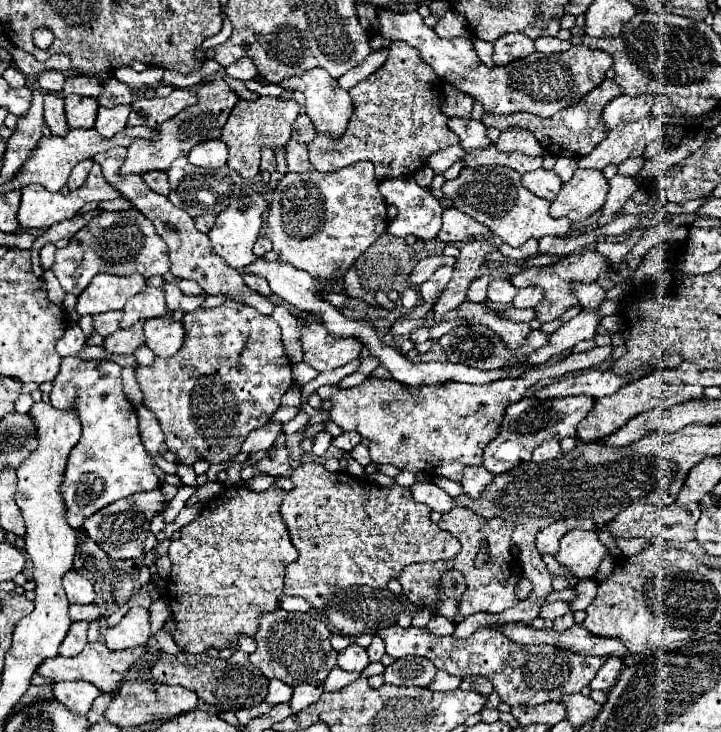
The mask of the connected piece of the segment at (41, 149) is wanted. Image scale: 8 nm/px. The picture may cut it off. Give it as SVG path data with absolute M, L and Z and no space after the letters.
M126 126L120 134L112 136L112 138L102 138L94 128L92 130L70 130L68 136L64 138L58 138L58 136L50 136L50 138L42 138L40 140L40 146L36 148L36 154L32 154L32 158L28 162L24 162L24 170L20 170L20 174L8 182L8 190L20 190L28 184L42 184L46 190L50 192L60 192L66 182L68 182L68 176L72 172L72 168L82 162L84 158L94 158L98 152L106 152L110 148L116 148L116 146L130 146L132 140L136 138L142 138L142 140L156 140L158 138L158 130L152 130L148 126Z

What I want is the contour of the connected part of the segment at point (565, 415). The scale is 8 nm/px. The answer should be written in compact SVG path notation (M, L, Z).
M584 394L566 396L566 398L550 398L550 400L538 400L534 396L526 396L520 402L508 406L498 438L494 438L490 446L484 450L484 468L494 474L504 474L512 470L514 466L530 462L534 448L540 446L542 442L552 440L552 438L556 440L576 438L576 428L580 420L584 420L588 412L594 408L594 402L596 398L584 396Z

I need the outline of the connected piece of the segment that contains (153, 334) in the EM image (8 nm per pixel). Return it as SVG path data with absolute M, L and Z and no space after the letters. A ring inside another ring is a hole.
M168 312L166 316L160 318L150 318L144 324L144 336L146 336L146 346L156 354L156 356L174 356L182 344L184 344L184 324L174 320L172 314Z

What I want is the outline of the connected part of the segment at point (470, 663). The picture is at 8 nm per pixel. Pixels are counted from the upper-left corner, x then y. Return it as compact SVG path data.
M398 624L380 628L376 634L384 640L386 654L390 654L394 660L412 654L412 656L422 656L422 658L432 660L438 670L444 670L458 678L466 678L474 674L490 678L500 700L510 706L534 706L534 704L558 700L568 694L576 694L592 682L600 666L608 660L604 656L602 658L600 656L596 658L578 656L578 654L560 650L548 644L520 646L512 642L506 634L490 626L476 630L468 638L436 636L436 634L428 634L426 628L416 628L416 626L400 628Z

